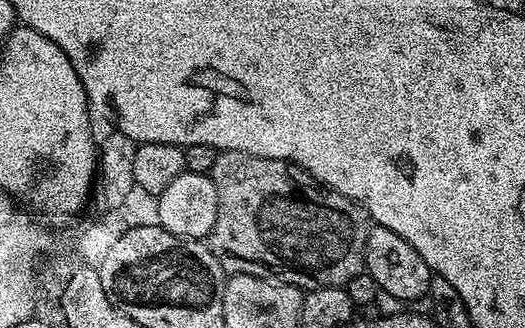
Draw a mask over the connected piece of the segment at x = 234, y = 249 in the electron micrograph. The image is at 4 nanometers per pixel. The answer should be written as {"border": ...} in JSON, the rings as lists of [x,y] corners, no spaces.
{"border":[[[221,151],[217,161],[213,161],[210,176],[213,185],[217,185],[217,221],[209,236],[209,246],[224,272],[292,283],[307,291],[318,287],[346,288],[353,277],[364,274],[365,241],[372,224],[360,203],[316,183],[310,173],[285,159]]]}

